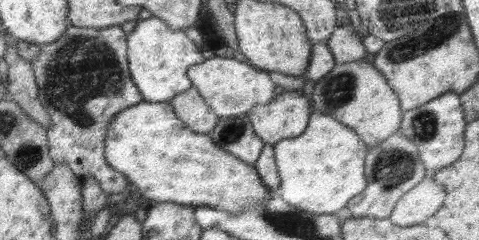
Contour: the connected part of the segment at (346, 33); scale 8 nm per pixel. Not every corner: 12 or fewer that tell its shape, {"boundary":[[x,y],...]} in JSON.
{"boundary":[[352,24],[327,41],[335,65],[364,60],[367,49]]}

